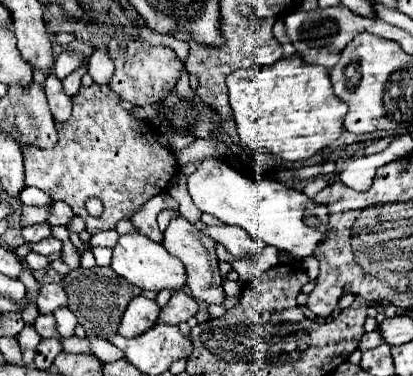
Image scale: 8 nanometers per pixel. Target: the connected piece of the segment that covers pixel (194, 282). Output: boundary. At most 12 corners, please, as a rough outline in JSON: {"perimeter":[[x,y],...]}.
{"perimeter":[[175,218],[163,246],[187,270],[195,300],[221,304],[215,242]]}

